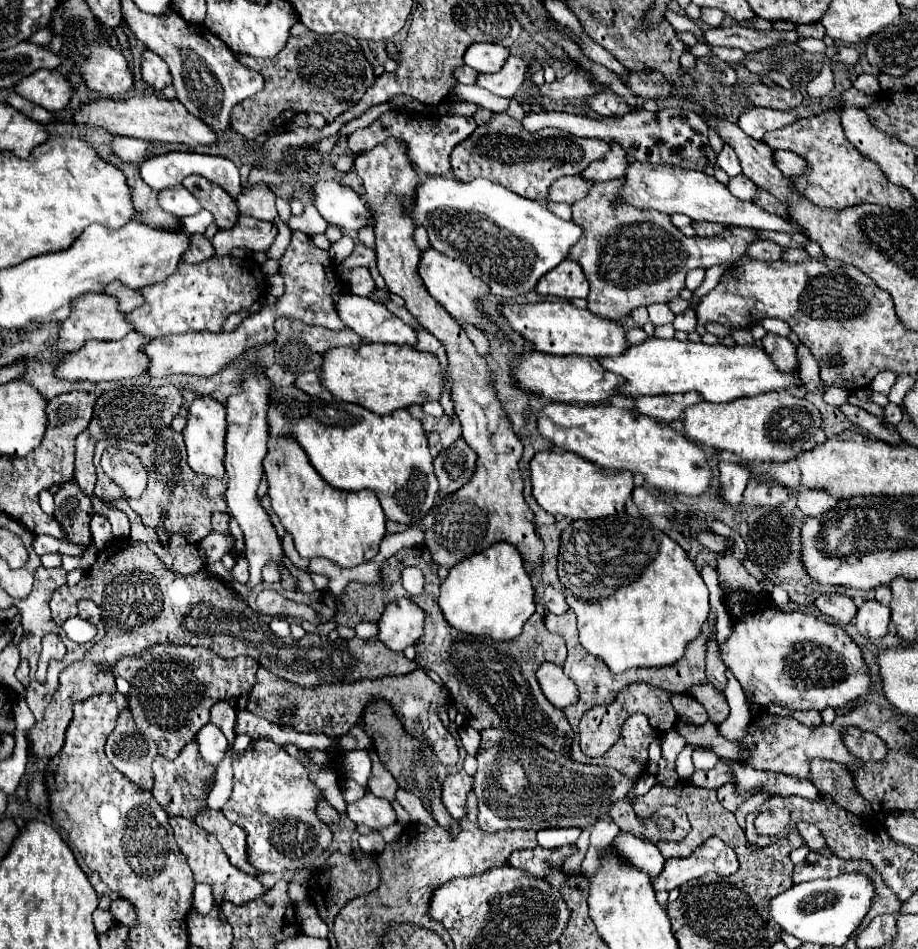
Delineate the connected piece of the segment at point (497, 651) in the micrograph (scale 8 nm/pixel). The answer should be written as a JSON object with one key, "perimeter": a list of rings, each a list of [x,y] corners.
{"perimeter":[[[424,545],[400,549],[386,561],[386,579],[400,581],[404,567],[418,567],[424,577],[424,593],[420,597],[412,597],[418,607],[424,609],[424,635],[416,641],[416,661],[422,669],[436,671],[438,677],[450,687],[454,695],[454,707],[458,713],[466,717],[466,723],[474,729],[510,729],[520,737],[530,737],[538,741],[542,747],[556,755],[570,755],[572,749],[572,727],[566,715],[556,709],[542,693],[540,683],[536,679],[536,671],[542,663],[562,665],[566,661],[566,645],[558,633],[550,633],[544,627],[542,615],[534,613],[518,641],[494,641],[488,637],[474,637],[466,633],[458,633],[450,627],[438,607],[438,587],[440,579],[436,575],[438,565],[432,561],[430,551]]]}

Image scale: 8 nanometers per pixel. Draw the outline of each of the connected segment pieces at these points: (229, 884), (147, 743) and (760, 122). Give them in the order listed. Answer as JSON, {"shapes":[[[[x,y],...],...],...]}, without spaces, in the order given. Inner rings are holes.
{"shapes":[[[[172,817],[170,825],[174,829],[174,837],[176,837],[178,847],[186,855],[186,863],[194,873],[194,881],[210,885],[212,893],[214,893],[214,901],[218,905],[222,905],[226,901],[242,905],[242,903],[248,903],[248,901],[254,901],[254,899],[262,897],[268,891],[256,877],[252,877],[248,873],[242,873],[240,869],[230,865],[226,853],[222,851],[222,845],[218,843],[218,839],[212,833],[200,829],[194,821],[182,819],[182,817]]],[[[124,709],[118,715],[118,725],[110,733],[104,751],[110,763],[118,771],[122,771],[132,783],[146,791],[152,789],[154,775],[150,765],[158,755],[158,749],[154,741],[150,741],[150,737],[138,731],[130,709]]],[[[814,105],[796,107],[796,109],[790,109],[790,111],[776,111],[776,109],[760,109],[760,107],[756,107],[756,109],[748,111],[748,113],[742,113],[738,117],[738,125],[746,135],[762,141],[766,131],[780,129],[784,125],[790,125],[790,123],[794,123],[798,119],[804,119],[804,117],[810,117],[814,113],[820,113],[820,109],[814,107]]]]}

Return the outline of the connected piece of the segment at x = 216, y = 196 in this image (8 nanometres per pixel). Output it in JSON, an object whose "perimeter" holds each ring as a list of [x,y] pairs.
{"perimeter":[[[198,175],[186,177],[182,185],[202,203],[204,209],[212,213],[219,228],[229,230],[234,226],[240,213],[236,207],[236,201],[222,187]]]}

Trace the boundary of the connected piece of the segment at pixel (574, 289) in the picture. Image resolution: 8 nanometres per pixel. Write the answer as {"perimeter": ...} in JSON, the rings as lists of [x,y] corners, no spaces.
{"perimeter":[[[566,259],[558,265],[558,269],[552,269],[546,277],[542,277],[542,281],[538,281],[536,291],[540,295],[554,295],[562,299],[588,297],[588,279],[576,261]]]}

